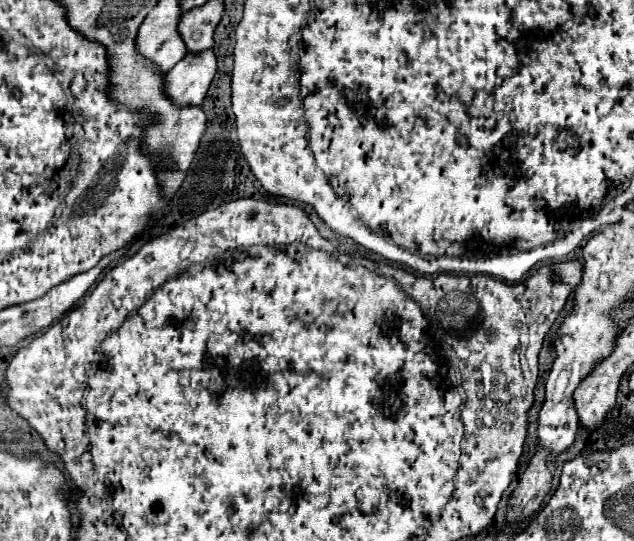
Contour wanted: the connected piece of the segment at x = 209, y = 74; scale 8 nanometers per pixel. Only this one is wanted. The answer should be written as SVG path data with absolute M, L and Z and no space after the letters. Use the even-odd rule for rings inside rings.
M204 49L200 53L188 53L166 75L166 91L180 105L200 105L216 75L216 53Z

